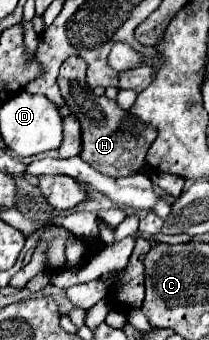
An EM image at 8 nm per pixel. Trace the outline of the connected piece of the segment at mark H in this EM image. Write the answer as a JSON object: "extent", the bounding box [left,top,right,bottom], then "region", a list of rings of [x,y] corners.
{"extent":[57,56,157,178],"region":[[[73,56],[61,64],[59,78],[57,78],[61,96],[65,98],[65,106],[69,106],[71,114],[75,114],[79,124],[81,124],[81,140],[83,140],[81,158],[105,176],[113,176],[113,178],[131,176],[141,166],[145,166],[147,148],[153,142],[153,138],[157,136],[157,132],[155,132],[155,128],[139,124],[137,134],[131,136],[125,130],[121,130],[119,124],[109,124],[109,122],[121,122],[127,112],[121,108],[99,108],[97,100],[93,98],[93,90],[87,86],[85,72],[87,72],[85,60]]]}

